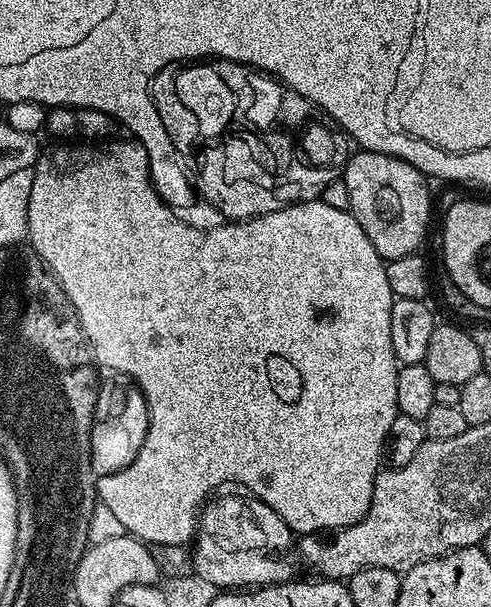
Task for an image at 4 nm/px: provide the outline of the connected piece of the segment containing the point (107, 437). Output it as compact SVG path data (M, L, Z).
M124 377L116 383L104 379L97 389L96 416L92 429L93 473L97 477L113 475L132 464L147 431L148 403L144 392Z

